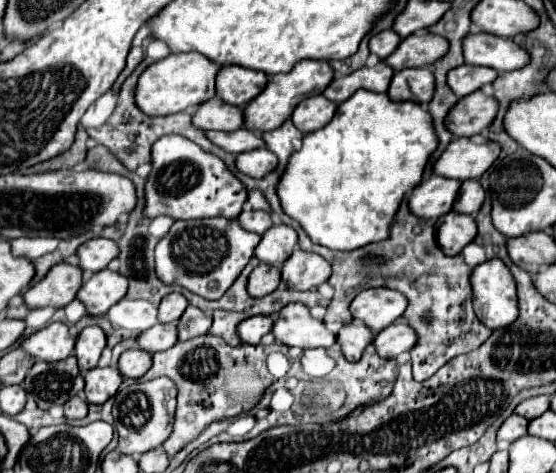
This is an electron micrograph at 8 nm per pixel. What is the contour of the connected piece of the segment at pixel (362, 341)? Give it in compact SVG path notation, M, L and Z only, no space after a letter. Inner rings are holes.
M348 323L338 333L338 343L342 345L342 353L348 361L358 361L364 349L372 343L374 333L362 323Z

